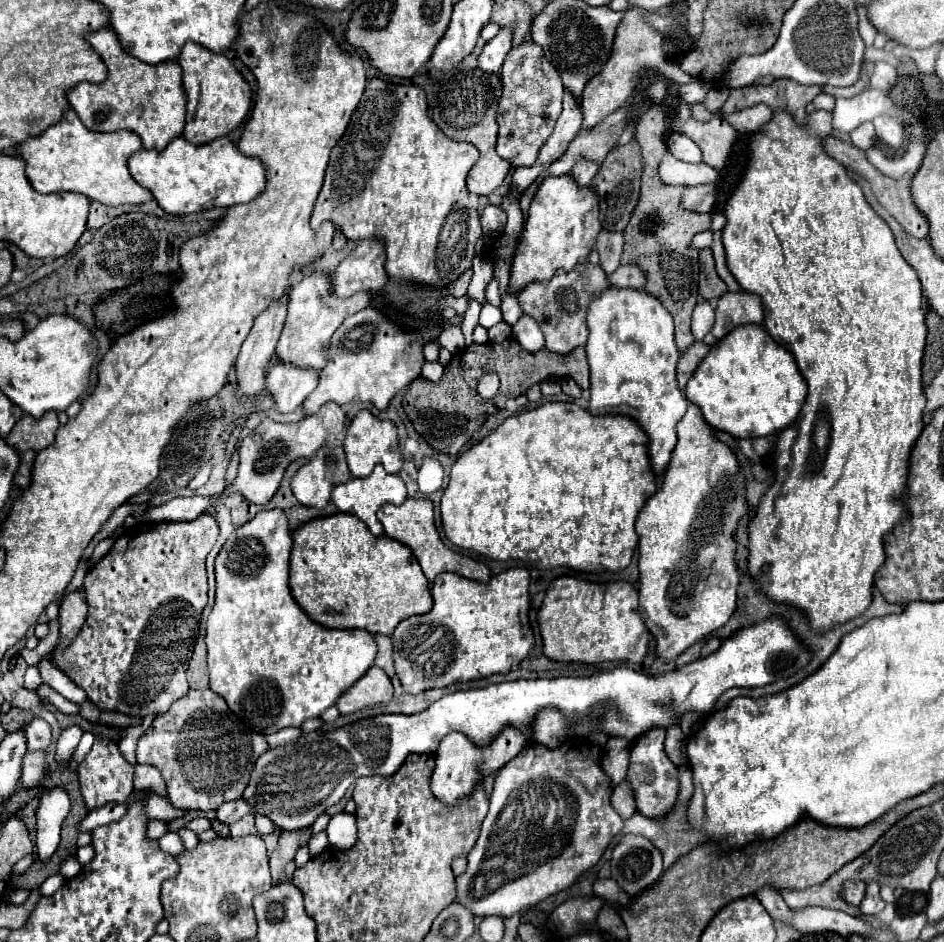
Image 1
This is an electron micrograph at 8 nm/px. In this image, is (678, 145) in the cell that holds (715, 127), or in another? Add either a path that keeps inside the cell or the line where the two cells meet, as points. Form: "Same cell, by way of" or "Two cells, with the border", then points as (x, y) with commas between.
Two cells, with the border (676, 132), (678, 134), (684, 135), (685, 137), (688, 137), (690, 140), (693, 140), (698, 146), (700, 146), (703, 152), (703, 161)

